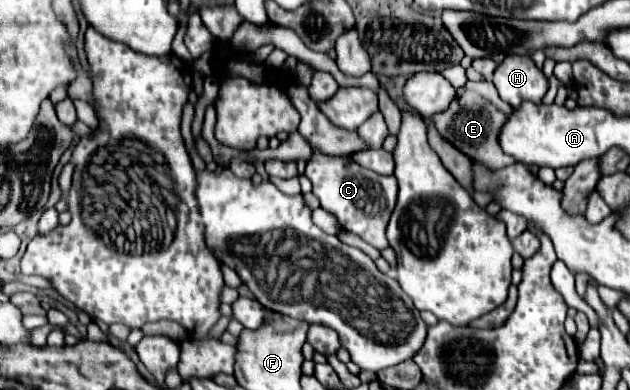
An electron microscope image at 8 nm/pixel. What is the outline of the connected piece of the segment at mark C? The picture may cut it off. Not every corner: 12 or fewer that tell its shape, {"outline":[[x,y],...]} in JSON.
{"outline":[[314,153],[312,193],[378,251],[398,183],[350,157]]}

